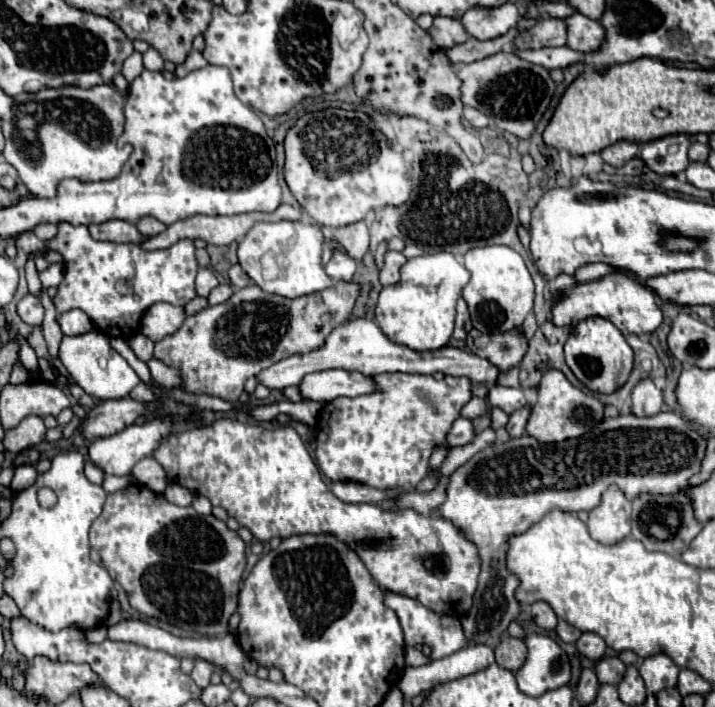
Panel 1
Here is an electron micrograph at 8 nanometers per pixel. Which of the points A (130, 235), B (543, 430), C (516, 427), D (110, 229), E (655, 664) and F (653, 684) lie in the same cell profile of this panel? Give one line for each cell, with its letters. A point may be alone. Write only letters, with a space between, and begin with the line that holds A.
A D
B
C
E F

